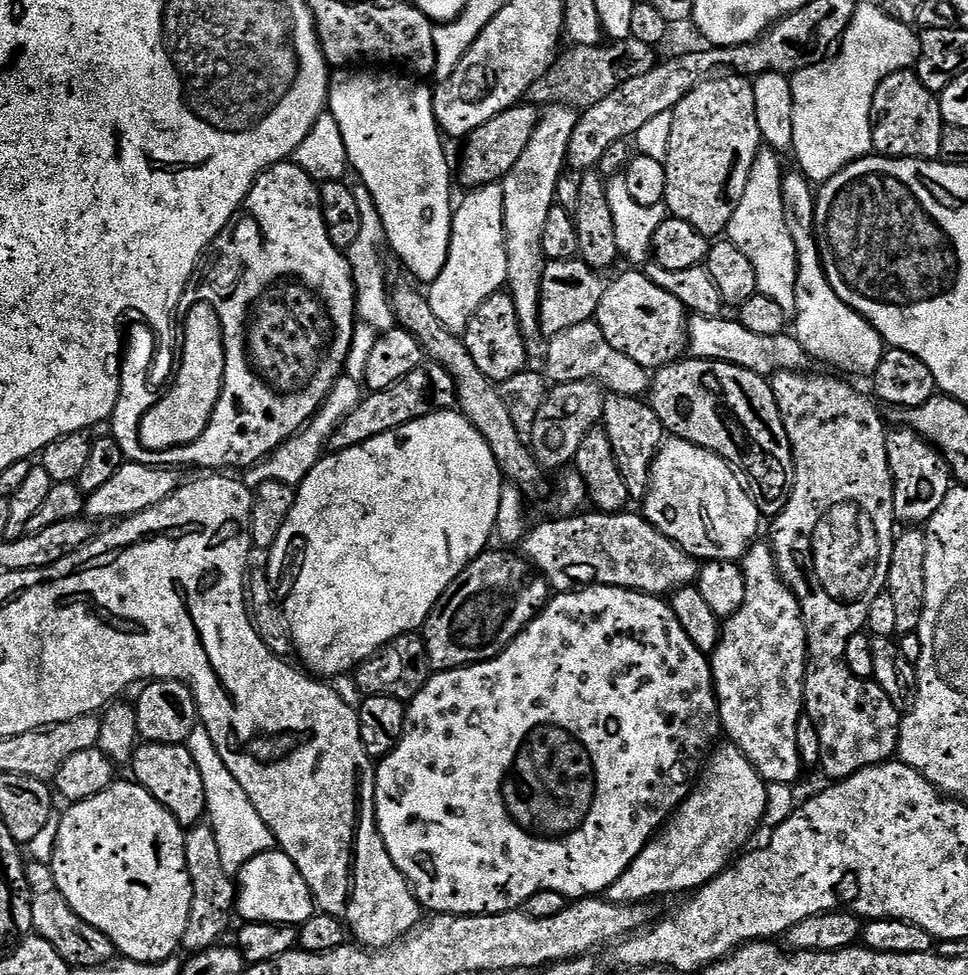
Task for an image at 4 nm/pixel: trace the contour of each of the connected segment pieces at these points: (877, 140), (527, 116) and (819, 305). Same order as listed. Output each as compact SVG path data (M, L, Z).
M915 71L890 74L878 86L872 103L872 147L894 160L934 160L940 155L944 119L937 93L926 90Z
M521 102L513 108L502 110L490 122L478 126L463 141L464 153L460 156L460 172L458 168L458 180L465 184L465 189L481 188L487 184L498 184L505 176L514 170L514 162L522 158L522 150L530 146L530 138L538 126L542 112L535 104Z
M792 170L785 175L782 182L782 198L784 199L784 209L786 210L786 226L790 226L790 238L794 238L794 246L798 254L798 278L796 279L796 310L794 316L794 335L800 345L806 350L806 354L813 361L820 364L829 364L829 369L843 374L845 377L864 376L871 378L878 370L878 362L882 362L886 345L884 339L838 294L834 294L834 286L830 286L830 278L826 278L824 263L820 257L820 243L816 240L816 192L813 185L799 170Z

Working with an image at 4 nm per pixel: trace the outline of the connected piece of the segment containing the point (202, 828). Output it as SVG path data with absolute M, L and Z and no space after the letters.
M201 822L193 824L184 833L186 866L192 883L192 905L190 918L186 926L183 947L195 954L212 948L225 939L224 931L228 928L236 907L236 884L233 877L222 866L222 857L218 850L218 838L214 838L211 824Z

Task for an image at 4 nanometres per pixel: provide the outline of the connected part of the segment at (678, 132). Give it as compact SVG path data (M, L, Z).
M720 74L699 84L678 106L672 109L672 133L668 147L666 170L666 194L664 204L675 219L690 222L694 230L709 238L720 238L728 231L730 218L746 194L746 182L750 182L750 170L760 152L762 141L758 130L758 114L754 110L753 81L747 76Z

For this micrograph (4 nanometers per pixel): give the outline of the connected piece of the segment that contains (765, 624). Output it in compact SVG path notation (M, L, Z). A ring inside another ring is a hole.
M665 439L652 463L648 495L642 501L642 515L691 556L735 561L740 558L736 556L745 555L742 567L746 598L742 598L742 606L738 606L735 614L723 621L720 640L710 653L712 684L716 688L716 704L720 707L720 727L723 735L739 746L746 758L750 758L756 773L765 782L795 785L802 771L796 727L804 712L804 665L808 662L808 635L798 598L780 579L771 547L767 543L756 544L748 552L748 547L760 532L762 517L758 506L752 501L751 491L738 472L736 477L736 472L737 469L718 454L699 448L689 440Z

